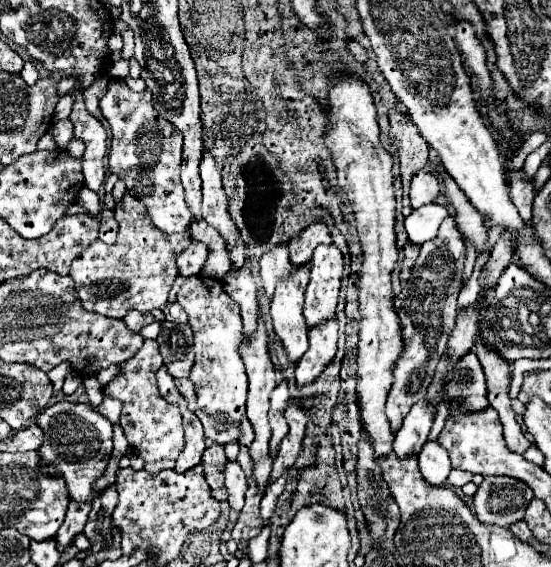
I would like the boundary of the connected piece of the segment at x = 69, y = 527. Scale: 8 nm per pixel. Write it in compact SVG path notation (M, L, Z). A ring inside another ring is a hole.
M70 499L66 521L62 523L62 527L58 529L58 535L56 535L56 543L58 543L60 551L66 551L72 545L74 535L84 531L90 511L92 511L92 503L82 503L82 501Z

